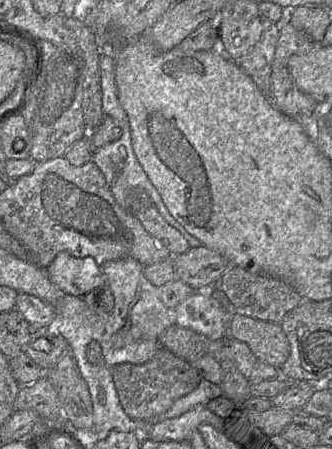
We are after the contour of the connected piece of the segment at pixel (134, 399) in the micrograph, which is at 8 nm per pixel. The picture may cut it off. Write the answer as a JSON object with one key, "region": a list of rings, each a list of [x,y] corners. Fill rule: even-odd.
{"region":[[[159,348],[146,363],[124,363],[113,369],[113,380],[124,412],[134,421],[153,423],[153,418],[166,412],[175,401],[197,388],[201,374],[189,362],[165,348]]]}

